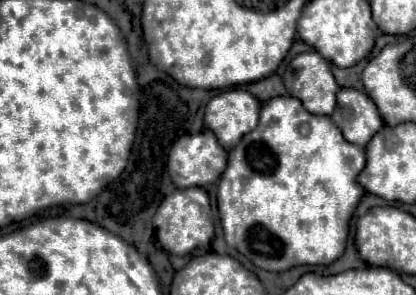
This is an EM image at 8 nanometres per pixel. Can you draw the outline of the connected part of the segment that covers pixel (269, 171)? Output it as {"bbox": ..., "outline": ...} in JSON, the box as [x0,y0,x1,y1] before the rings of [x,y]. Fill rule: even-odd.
{"bbox":[218,97,364,273],"outline":[[[274,97],[266,101],[258,127],[244,135],[228,153],[228,167],[218,183],[218,213],[226,243],[256,267],[276,273],[298,265],[334,263],[344,253],[350,217],[364,195],[364,189],[356,183],[364,163],[364,149],[348,143],[330,117],[304,111],[296,97]]]}

